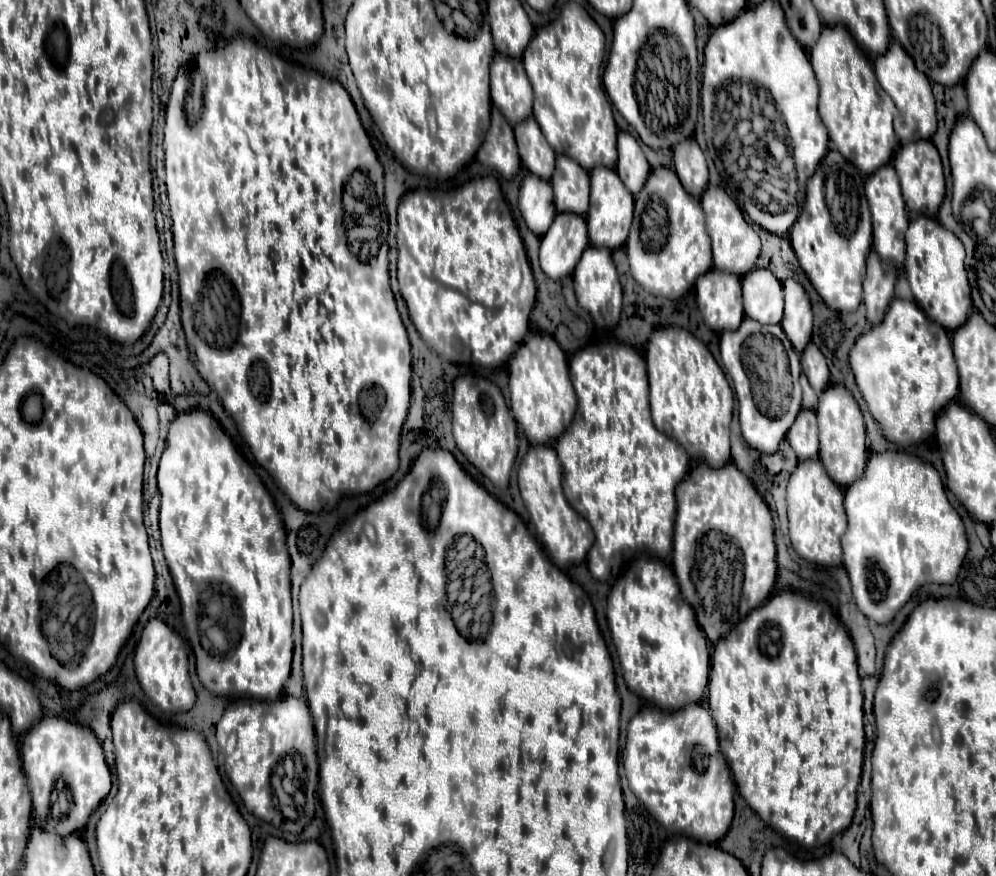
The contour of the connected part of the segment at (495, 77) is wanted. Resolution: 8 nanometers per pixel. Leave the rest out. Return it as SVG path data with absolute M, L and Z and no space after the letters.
M495 52L491 62L491 100L509 124L533 116L533 88L519 58Z

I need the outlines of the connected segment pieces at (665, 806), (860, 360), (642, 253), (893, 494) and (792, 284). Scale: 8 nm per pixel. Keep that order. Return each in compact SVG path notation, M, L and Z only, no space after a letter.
M689 704L675 712L643 706L629 720L623 766L627 780L631 776L633 794L667 830L707 844L717 844L727 834L735 814L735 784L719 750L715 720L703 704Z
M895 298L883 322L869 328L869 332L857 338L855 346L851 348L849 362L855 374L857 386L863 398L867 400L867 406L873 418L879 422L885 438L899 446L927 440L935 432L937 412L957 396L959 376L957 376L957 364L953 360L949 332L941 324L931 322L925 316L925 312L911 300Z
M669 166L653 168L647 188L635 196L635 218L627 238L627 258L633 278L651 294L665 298L683 296L697 276L713 268L713 252L707 234L701 200L689 194Z
M871 452L869 462L865 466L865 472L859 480L855 480L847 490L845 490L845 512L847 512L847 522L849 528L843 536L843 564L847 568L847 574L851 578L851 586L853 586L853 598L857 602L857 608L873 622L877 624L887 624L895 618L895 614L903 608L903 604L917 592L917 588L921 588L923 584L953 584L957 580L957 574L961 570L961 564L965 560L965 554L969 550L969 542L967 542L967 534L965 534L965 526L961 516L957 514L957 510L949 504L941 474L937 472L937 468L933 464L923 462L921 458L913 456L913 454L905 454L905 452Z
M787 278L783 282L783 290L785 290L785 314L781 326L785 330L785 336L791 340L793 348L797 348L797 352L803 352L805 344L811 340L813 328L811 300L805 288L795 278Z

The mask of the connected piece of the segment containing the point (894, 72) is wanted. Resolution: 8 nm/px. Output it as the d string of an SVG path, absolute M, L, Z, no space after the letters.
M891 40L885 54L875 58L875 74L881 84L881 88L893 98L901 118L895 118L895 132L901 142L909 140L929 140L937 130L937 116L935 116L935 98L931 92L929 78L919 72L911 60L911 56L897 44L897 40Z

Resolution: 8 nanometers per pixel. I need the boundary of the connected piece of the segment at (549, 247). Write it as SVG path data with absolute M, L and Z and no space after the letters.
M573 212L555 216L551 228L541 236L541 268L553 280L563 280L573 274L577 260L589 246L587 222Z

